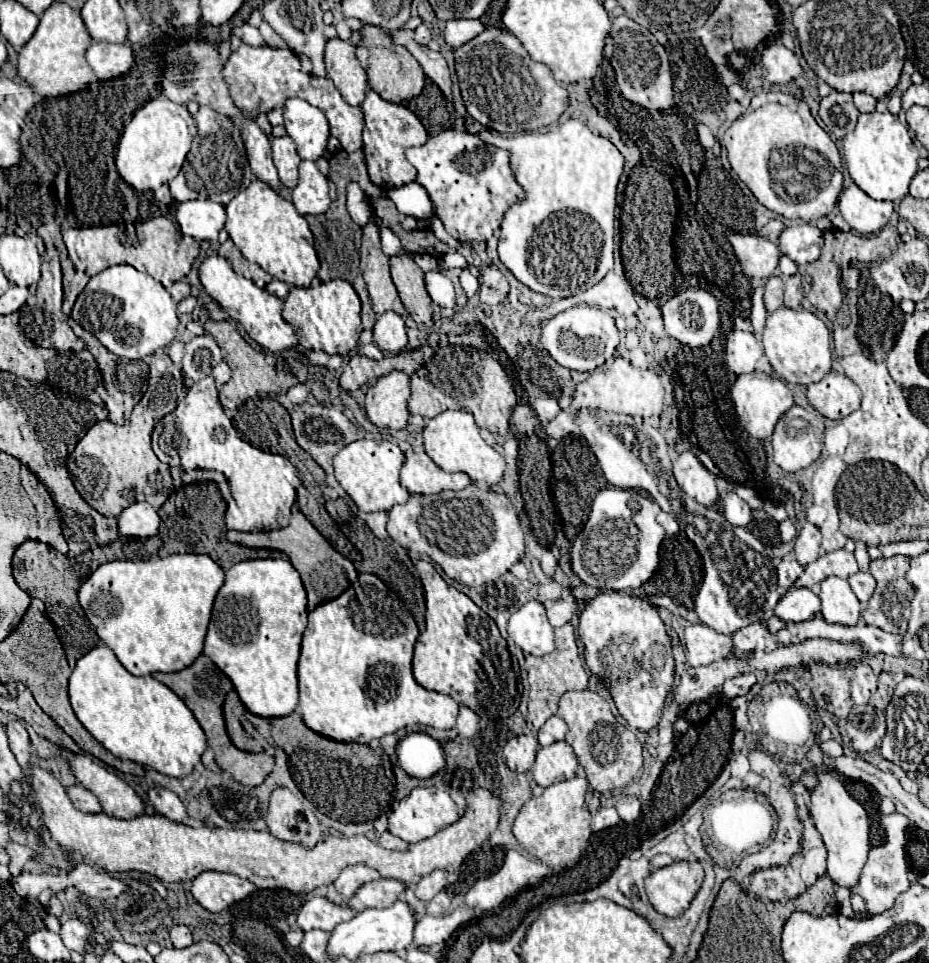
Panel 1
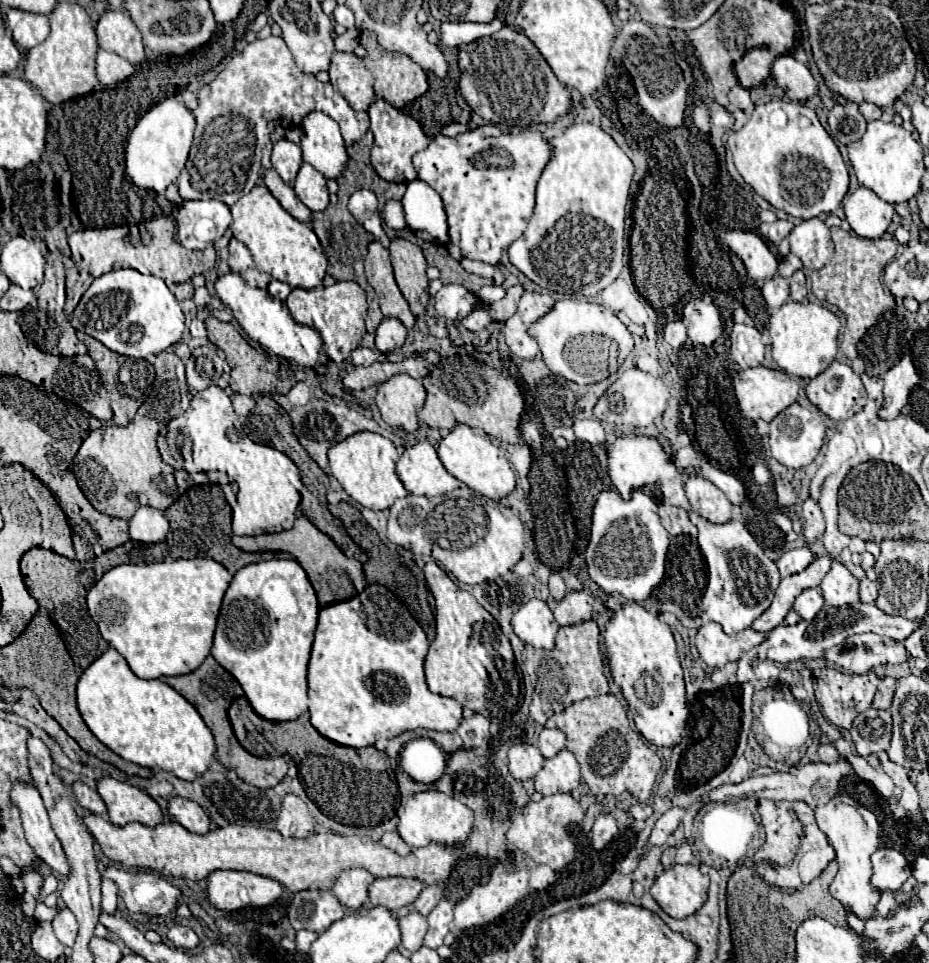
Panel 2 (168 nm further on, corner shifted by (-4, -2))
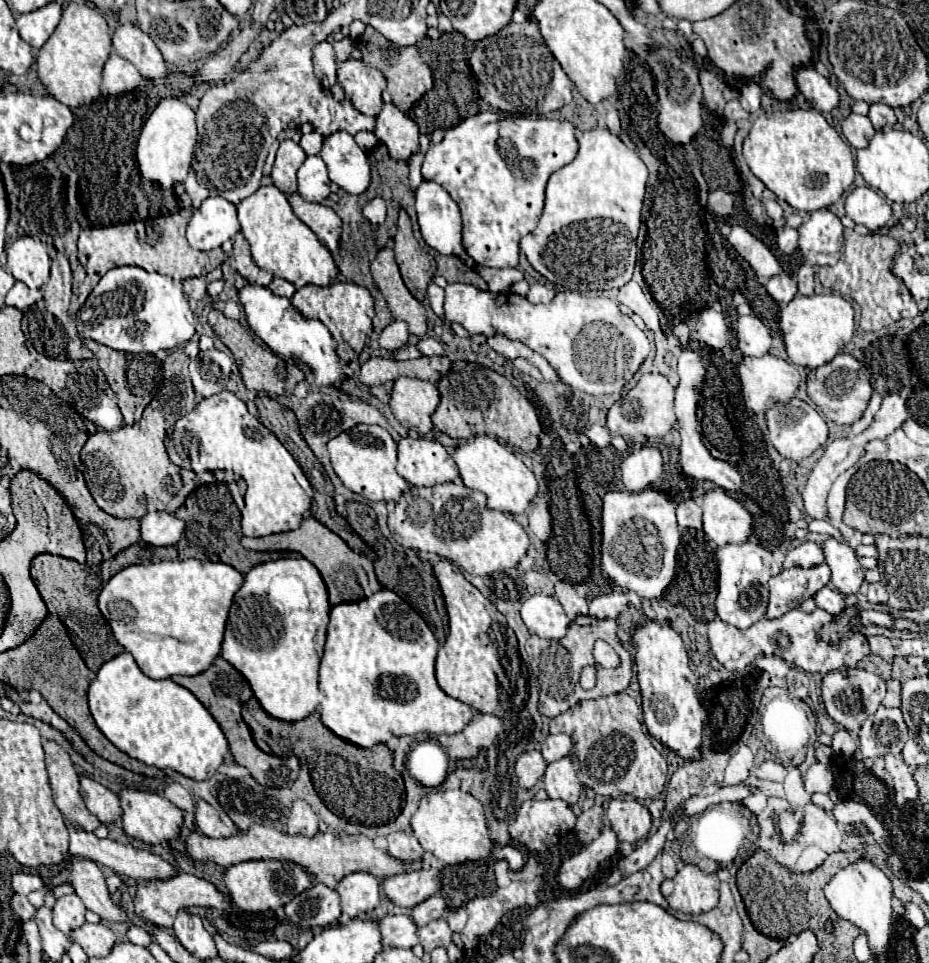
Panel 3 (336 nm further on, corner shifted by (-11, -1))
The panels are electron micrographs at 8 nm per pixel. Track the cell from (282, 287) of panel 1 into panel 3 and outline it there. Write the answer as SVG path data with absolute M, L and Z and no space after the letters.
M273 278L271 282L271 292L277 294L277 296L285 296L285 298L291 298L295 294L295 286L283 278Z

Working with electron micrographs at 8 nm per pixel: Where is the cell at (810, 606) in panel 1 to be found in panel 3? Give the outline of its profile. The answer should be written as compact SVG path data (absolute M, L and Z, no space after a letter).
M831 586L821 588L813 598L815 598L817 608L821 608L821 610L825 610L829 614L839 614L847 606L843 594L839 594L837 590L831 590Z

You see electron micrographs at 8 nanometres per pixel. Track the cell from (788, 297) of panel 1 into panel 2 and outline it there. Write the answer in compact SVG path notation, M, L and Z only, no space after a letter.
M796 271L790 277L790 299L792 301L804 301L806 299L806 277L802 271Z

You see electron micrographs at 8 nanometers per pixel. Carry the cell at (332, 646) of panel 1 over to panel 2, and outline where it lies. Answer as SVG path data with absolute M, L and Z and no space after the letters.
M392 595L384 605L384 621L370 621L360 597L332 603L320 611L312 657L308 665L308 697L312 725L324 737L346 747L368 747L378 739L390 739L404 731L432 729L454 731L462 719L462 705L456 699L436 695L424 681L424 659L428 653L428 639L410 611Z

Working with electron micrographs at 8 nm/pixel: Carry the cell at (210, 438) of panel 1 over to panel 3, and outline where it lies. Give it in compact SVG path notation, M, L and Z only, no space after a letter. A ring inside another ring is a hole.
M221 390L219 394L203 398L195 406L193 414L187 414L175 422L171 440L177 452L183 458L189 458L193 472L229 468L226 471L234 473L235 480L227 486L241 510L244 536L289 532L295 530L307 516L313 491L301 467L287 448L253 414L247 412L247 406L233 392ZM242 478L247 485L244 497L235 483Z

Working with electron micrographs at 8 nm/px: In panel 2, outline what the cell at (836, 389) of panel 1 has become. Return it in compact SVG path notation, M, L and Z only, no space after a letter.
M834 361L804 389L812 405L836 421L844 421L866 405L866 391L860 377L848 363Z

